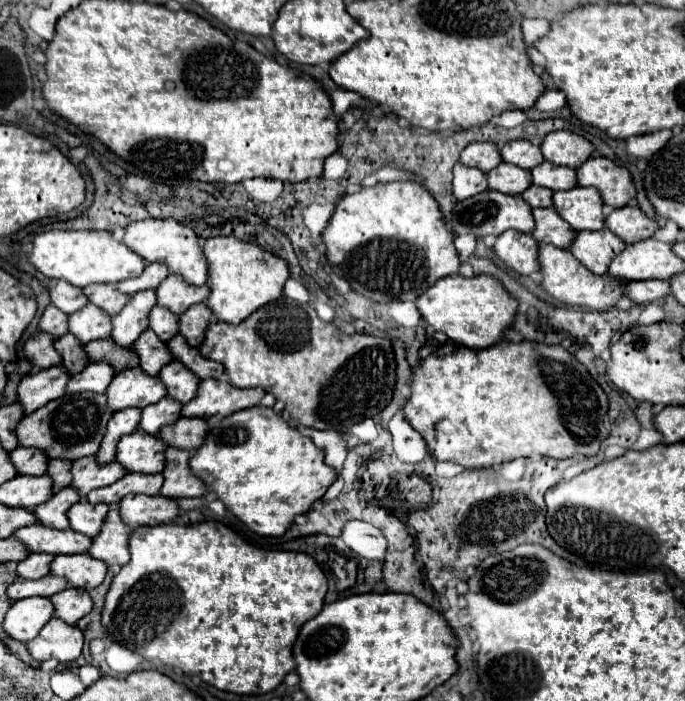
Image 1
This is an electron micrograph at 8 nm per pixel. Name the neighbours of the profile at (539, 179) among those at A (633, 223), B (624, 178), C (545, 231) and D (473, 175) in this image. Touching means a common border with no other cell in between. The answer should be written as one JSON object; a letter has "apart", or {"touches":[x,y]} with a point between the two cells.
{"A":"apart","B":{"touches":[575,178]},"C":"apart","D":"apart"}

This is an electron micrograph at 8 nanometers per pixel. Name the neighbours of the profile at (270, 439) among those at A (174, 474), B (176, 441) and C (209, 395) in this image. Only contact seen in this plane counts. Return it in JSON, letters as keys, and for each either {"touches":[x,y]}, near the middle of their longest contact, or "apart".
{"A":{"touches":[195,475]},"B":{"touches":[201,441]},"C":{"touches":[239,410]}}

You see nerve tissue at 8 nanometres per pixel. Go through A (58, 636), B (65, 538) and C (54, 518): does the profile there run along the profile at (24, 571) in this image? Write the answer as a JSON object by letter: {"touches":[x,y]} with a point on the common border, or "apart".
{"A":"apart","B":{"touches":[41,552]},"C":"apart"}

